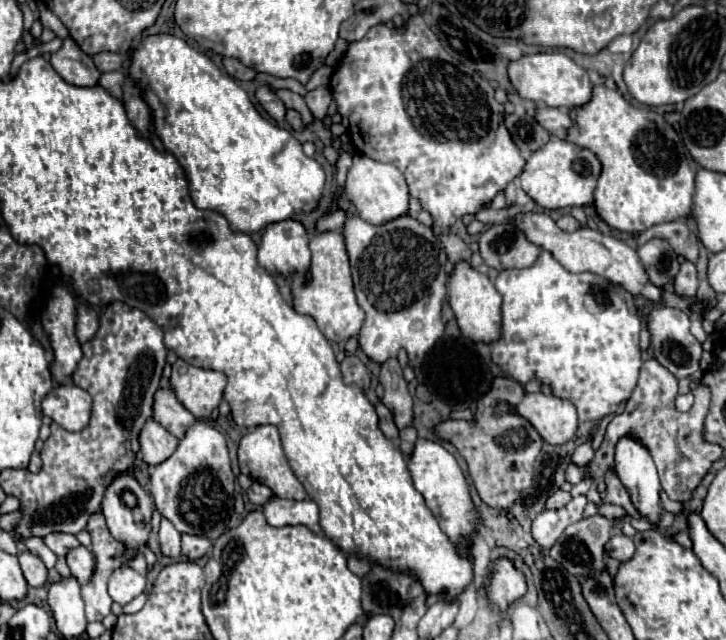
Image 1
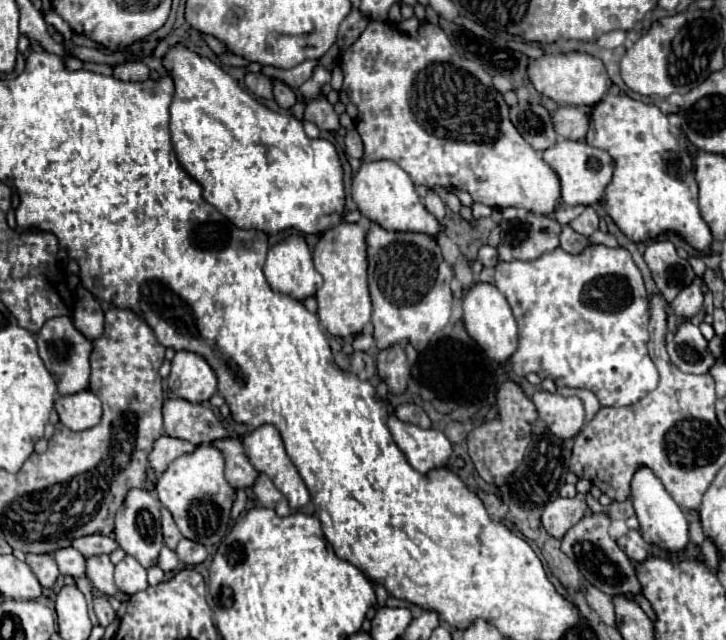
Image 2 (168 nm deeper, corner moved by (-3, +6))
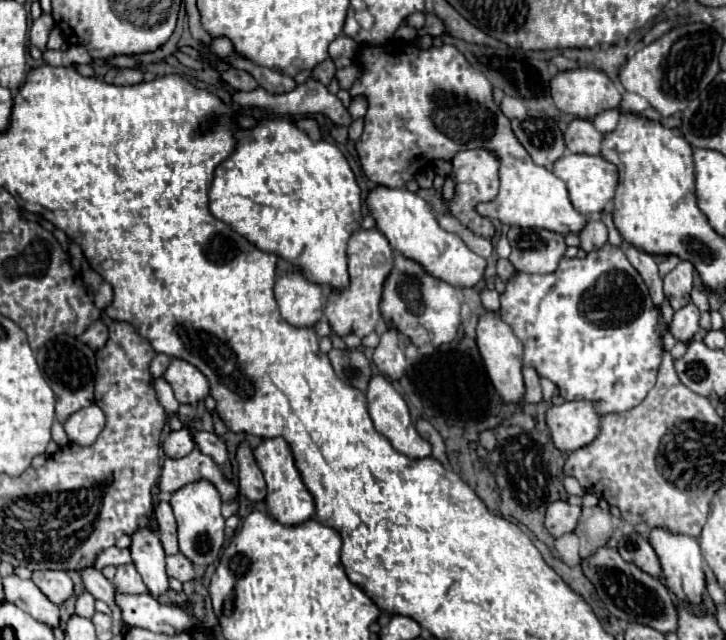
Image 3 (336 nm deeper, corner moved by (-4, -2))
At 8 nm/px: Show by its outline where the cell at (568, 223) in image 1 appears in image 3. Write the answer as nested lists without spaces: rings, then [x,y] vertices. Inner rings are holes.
[[[591,218],[591,220],[587,220],[587,224],[581,230],[579,238],[581,238],[581,248],[585,252],[597,250],[607,242],[607,228],[605,228],[605,224],[601,220],[593,220]]]

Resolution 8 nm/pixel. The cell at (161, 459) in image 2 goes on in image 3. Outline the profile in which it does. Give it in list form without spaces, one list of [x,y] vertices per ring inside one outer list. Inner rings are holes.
[[[193,450],[191,454],[183,458],[165,458],[163,468],[161,468],[161,478],[159,478],[159,488],[161,492],[175,492],[181,486],[193,482],[193,480],[209,480],[217,486],[223,502],[231,500],[237,494],[237,486],[233,482],[227,482],[217,468],[217,464],[205,456],[201,450]]]

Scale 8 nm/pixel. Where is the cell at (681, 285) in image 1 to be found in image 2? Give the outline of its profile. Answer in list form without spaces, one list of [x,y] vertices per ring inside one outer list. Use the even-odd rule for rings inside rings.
[[[696,278],[696,282],[692,282],[692,286],[684,288],[670,306],[672,306],[676,316],[690,320],[700,312],[702,300],[704,300],[704,296],[702,296],[702,290],[700,290],[700,278]]]

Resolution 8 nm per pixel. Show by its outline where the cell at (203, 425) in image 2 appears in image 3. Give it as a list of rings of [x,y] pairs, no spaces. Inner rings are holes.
[[[189,426],[169,432],[163,440],[163,450],[165,450],[165,456],[169,456],[169,458],[181,458],[181,456],[189,454],[195,446],[197,444],[193,442],[193,434],[191,434]]]

